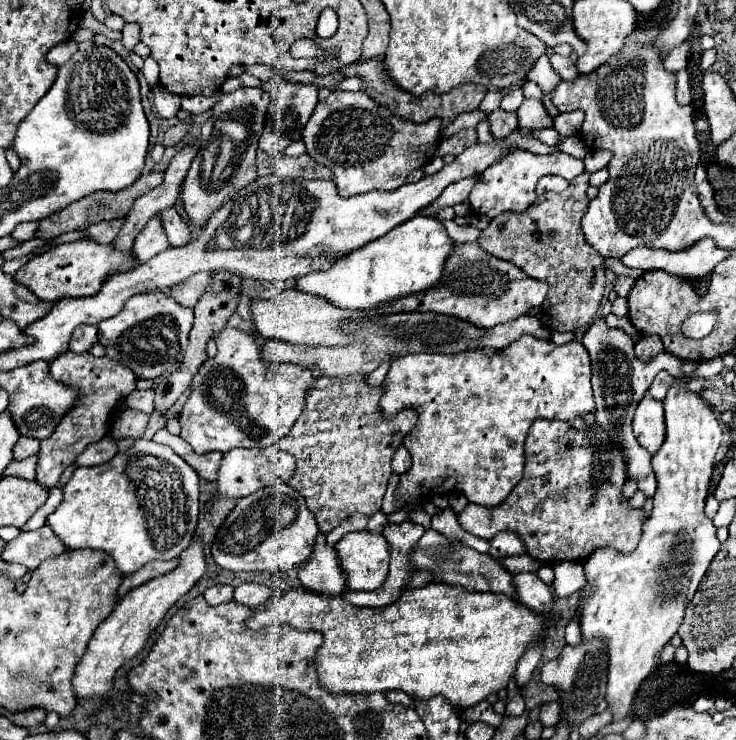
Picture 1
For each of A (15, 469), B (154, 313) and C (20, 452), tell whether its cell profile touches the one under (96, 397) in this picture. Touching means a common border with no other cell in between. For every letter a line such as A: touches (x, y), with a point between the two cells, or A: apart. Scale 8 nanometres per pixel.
A: touches (36, 467)
B: touches (124, 365)
C: touches (39, 447)

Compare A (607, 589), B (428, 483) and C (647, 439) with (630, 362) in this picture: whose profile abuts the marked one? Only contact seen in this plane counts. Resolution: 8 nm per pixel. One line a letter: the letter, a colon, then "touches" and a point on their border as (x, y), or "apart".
A: touches (654, 475)
B: touches (591, 374)
C: touches (632, 426)

